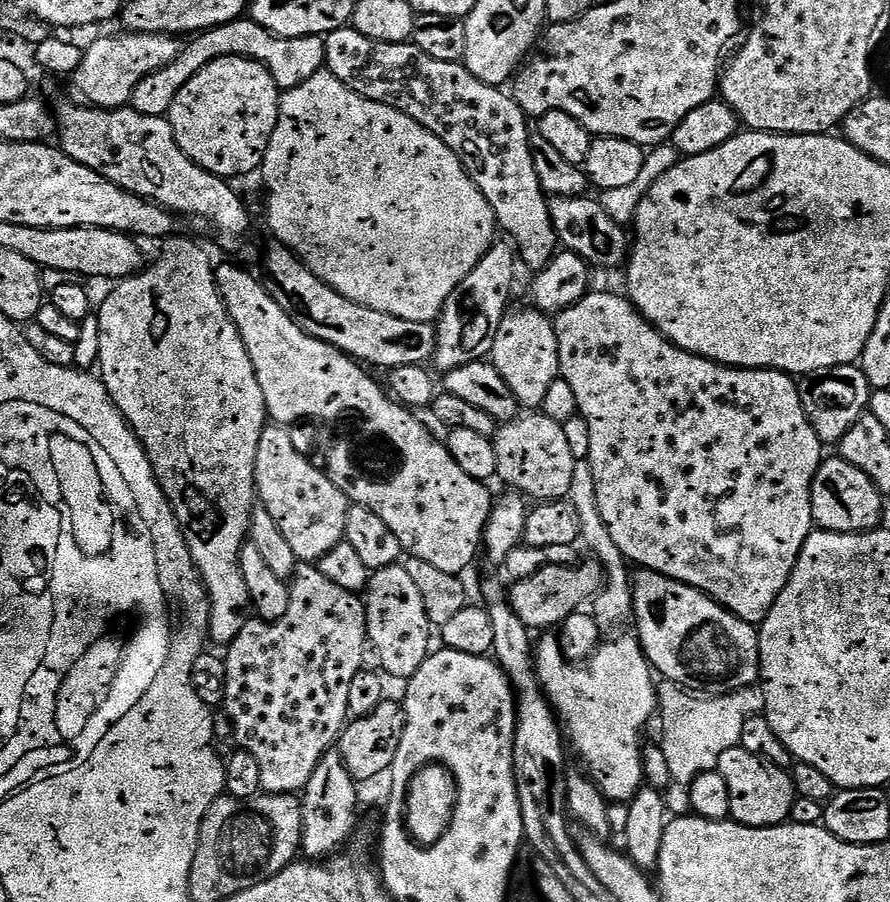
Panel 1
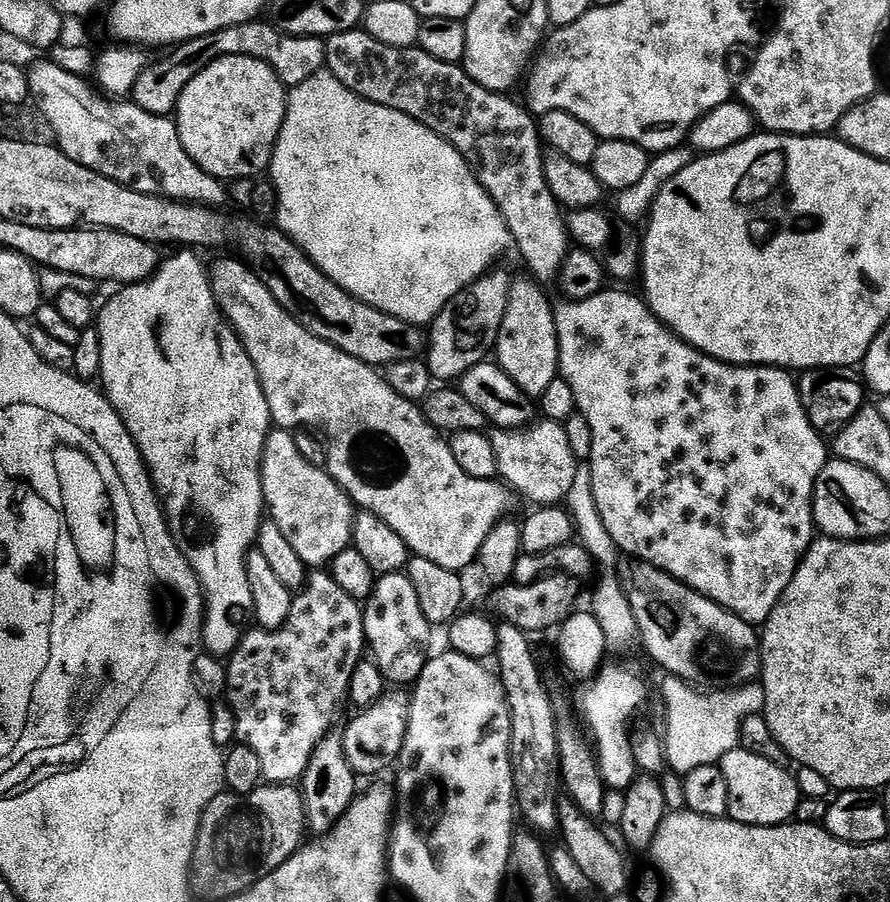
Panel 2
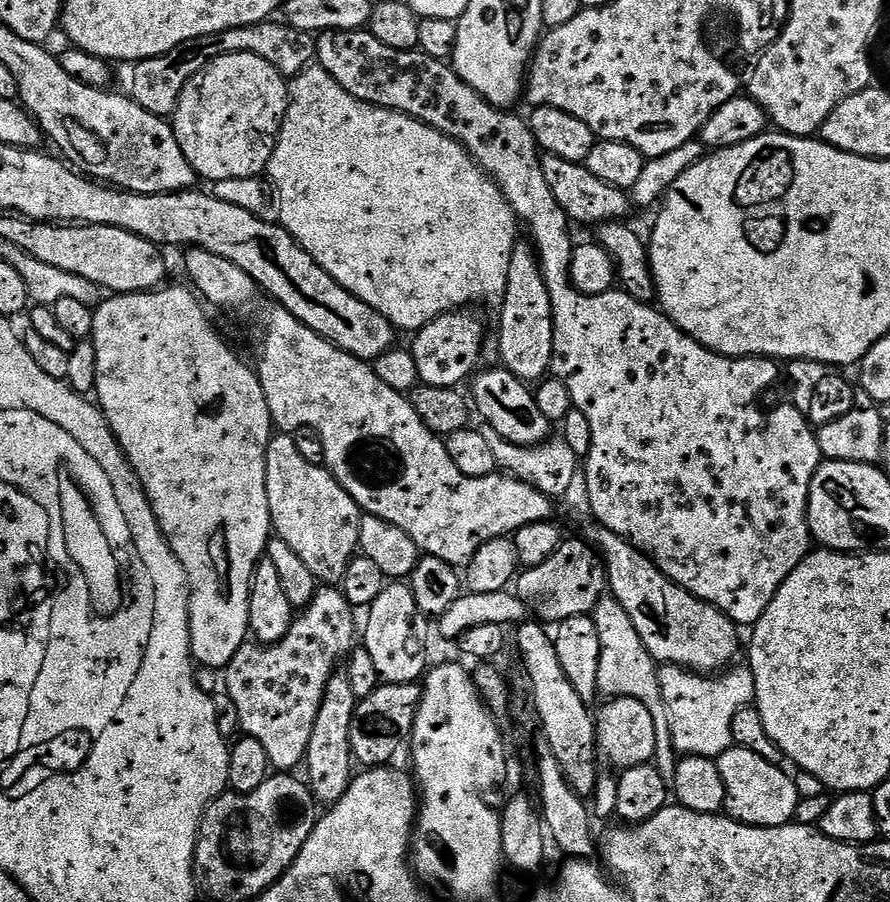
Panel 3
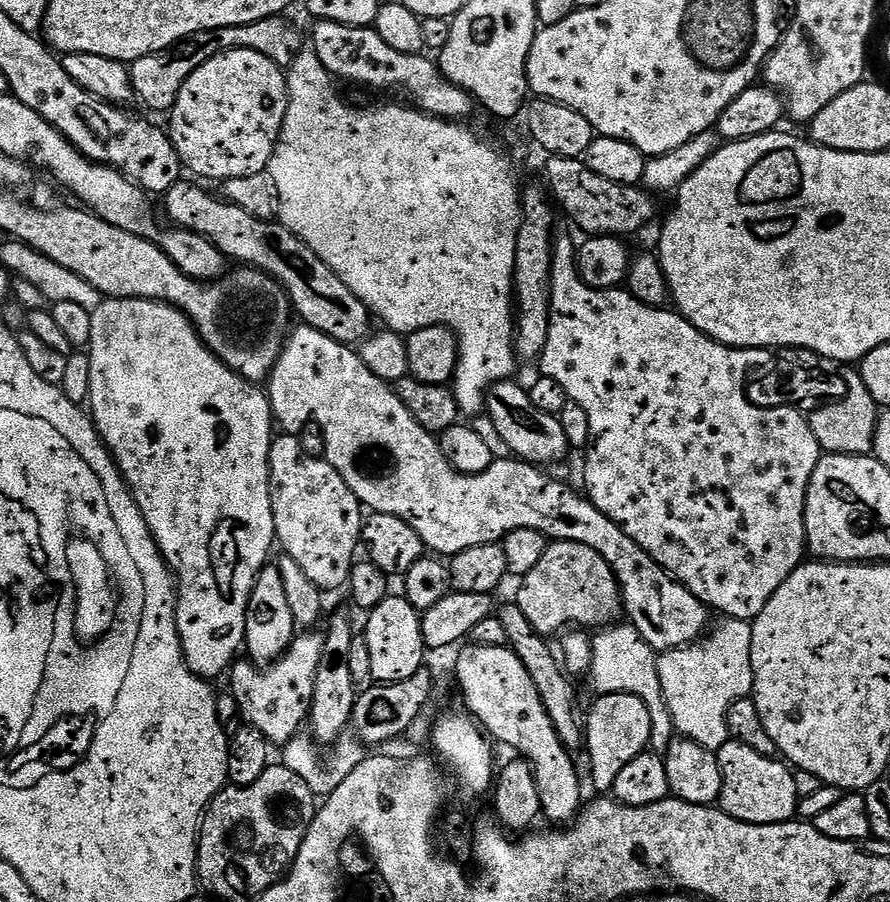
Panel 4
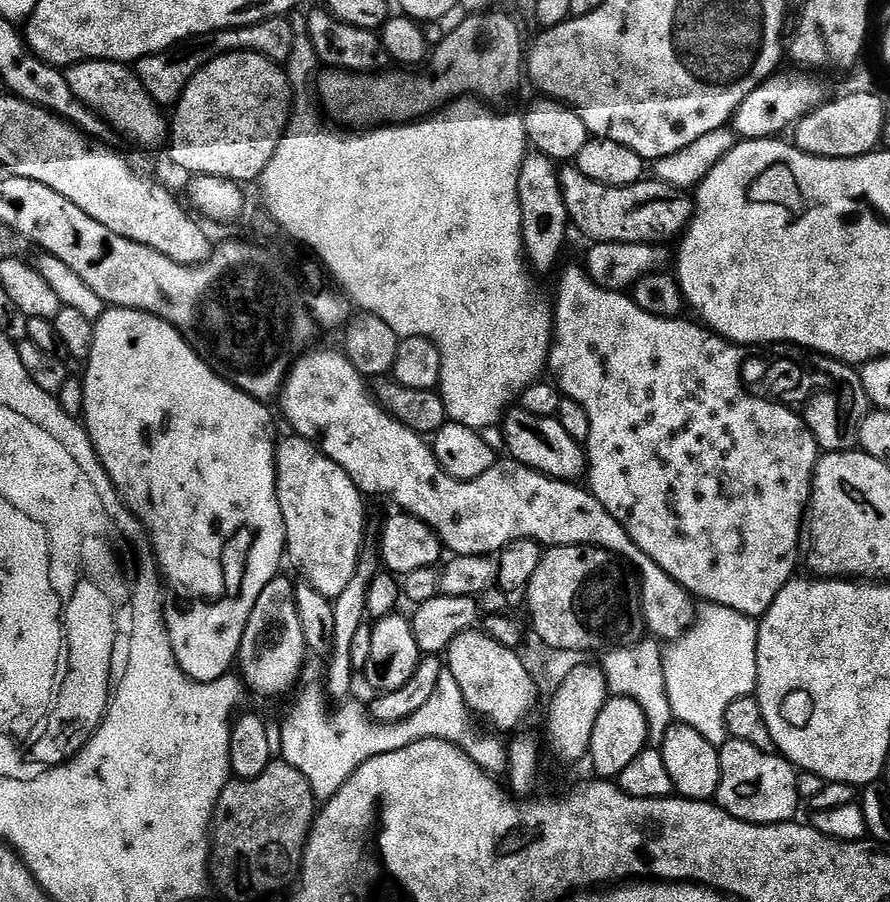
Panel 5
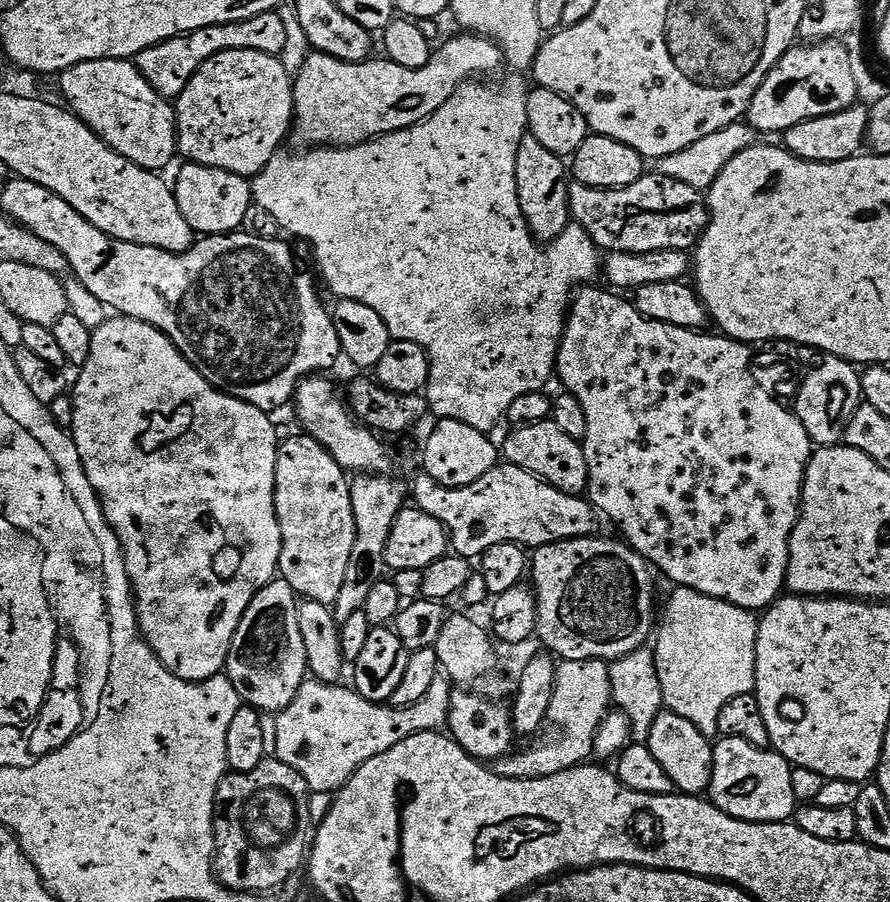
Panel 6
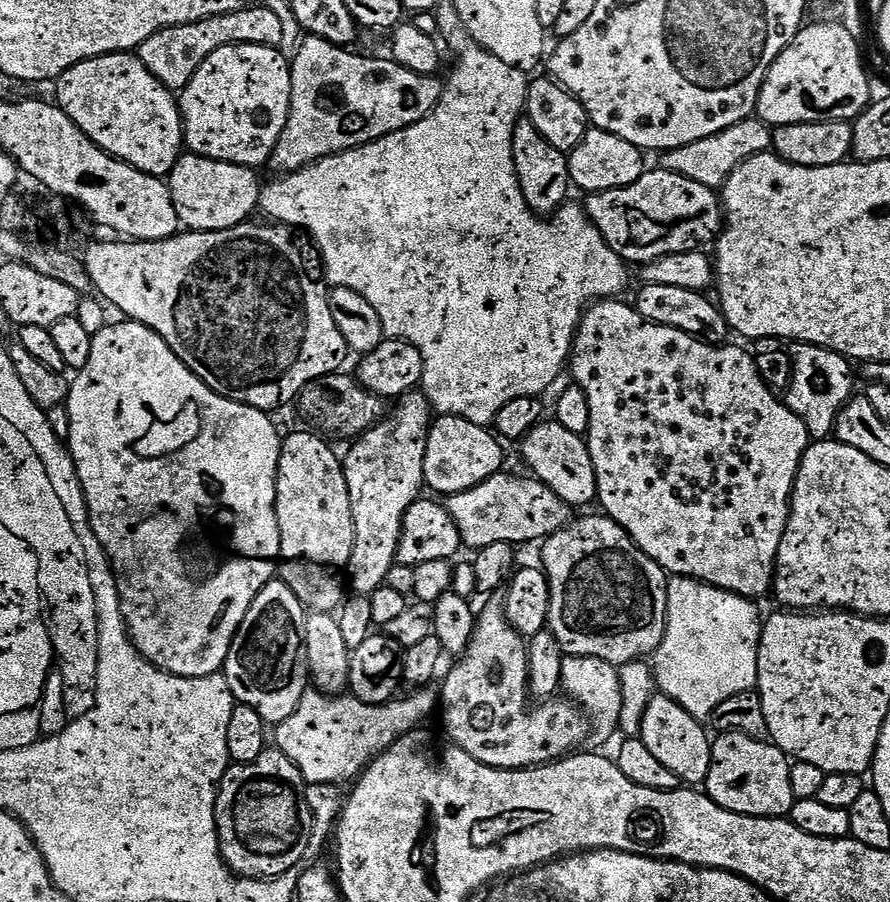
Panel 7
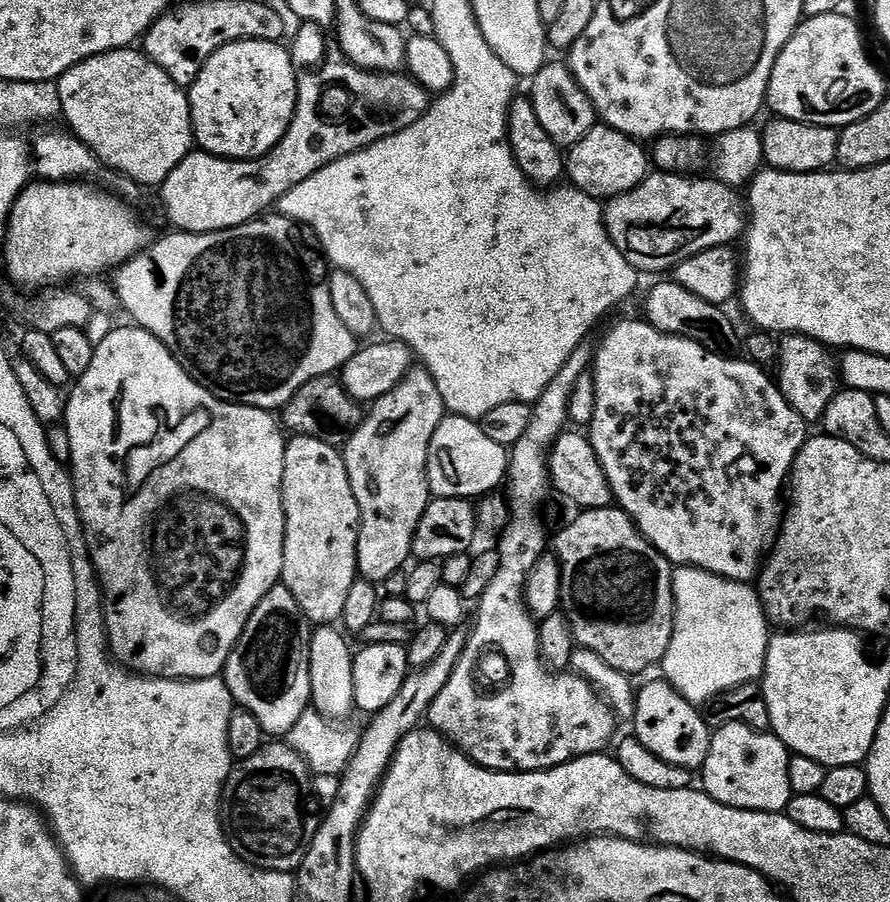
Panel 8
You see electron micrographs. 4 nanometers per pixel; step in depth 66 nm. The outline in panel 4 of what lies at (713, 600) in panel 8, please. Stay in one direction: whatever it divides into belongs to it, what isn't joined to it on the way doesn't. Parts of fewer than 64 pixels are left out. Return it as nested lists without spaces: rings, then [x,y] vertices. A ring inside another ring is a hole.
[[[725,619],[723,623],[709,640],[704,640],[701,644],[689,643],[661,655],[657,666],[661,676],[662,694],[665,696],[675,731],[683,739],[698,742],[698,746],[709,750],[719,750],[730,739],[728,707],[736,700],[752,696],[752,625],[746,620]]]

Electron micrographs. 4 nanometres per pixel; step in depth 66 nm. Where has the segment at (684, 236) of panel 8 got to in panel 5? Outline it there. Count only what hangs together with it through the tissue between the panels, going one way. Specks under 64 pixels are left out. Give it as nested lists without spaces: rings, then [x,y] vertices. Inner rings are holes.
[[[564,166],[559,169],[560,174],[560,189],[562,190],[562,194],[564,195],[564,205],[566,206],[566,210],[568,211],[568,218],[573,229],[576,228],[581,232],[584,236],[589,236],[589,241],[601,244],[602,242],[638,242],[639,244],[646,244],[652,241],[655,241],[656,236],[676,236],[679,237],[681,233],[683,233],[684,229],[687,228],[688,222],[690,219],[690,196],[687,191],[672,188],[668,184],[664,184],[662,181],[657,180],[655,178],[645,178],[643,180],[639,180],[636,184],[631,184],[630,186],[626,186],[625,188],[608,188],[605,184],[599,184],[598,182],[594,182],[590,178],[586,178],[586,174],[582,174],[578,171],[574,166]]]

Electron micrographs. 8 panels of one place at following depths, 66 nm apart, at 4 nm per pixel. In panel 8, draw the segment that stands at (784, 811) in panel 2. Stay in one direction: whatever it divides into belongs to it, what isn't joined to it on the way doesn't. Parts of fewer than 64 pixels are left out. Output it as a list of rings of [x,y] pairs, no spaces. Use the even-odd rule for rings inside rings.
[[[723,724],[721,728],[712,732],[710,750],[702,769],[703,791],[728,808],[741,808],[751,812],[783,813],[793,798],[790,786],[789,759],[788,748],[771,731],[756,732],[745,724]]]

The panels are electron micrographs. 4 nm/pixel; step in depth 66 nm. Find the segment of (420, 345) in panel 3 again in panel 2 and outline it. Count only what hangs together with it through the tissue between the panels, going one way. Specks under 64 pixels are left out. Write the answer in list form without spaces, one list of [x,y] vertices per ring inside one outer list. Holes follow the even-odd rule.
[[[489,271],[470,285],[470,290],[465,290],[456,295],[446,305],[436,319],[430,325],[430,331],[426,336],[426,363],[428,373],[436,382],[456,382],[466,375],[474,366],[485,363],[490,353],[496,347],[496,339],[502,326],[502,318],[506,314],[506,302],[508,301],[508,286],[510,276],[504,272]]]

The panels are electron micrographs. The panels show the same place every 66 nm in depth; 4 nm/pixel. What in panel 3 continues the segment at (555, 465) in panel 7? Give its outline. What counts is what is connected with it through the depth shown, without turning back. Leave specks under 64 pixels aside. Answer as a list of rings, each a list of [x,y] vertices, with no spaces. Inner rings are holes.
[[[495,367],[489,372],[482,373],[481,371],[471,381],[473,384],[470,396],[474,401],[475,411],[476,408],[480,411],[479,419],[492,426],[502,438],[520,447],[534,447],[536,444],[544,443],[549,439],[548,431],[554,428],[554,424],[546,418],[546,414],[542,414],[542,410],[538,410],[538,402],[533,389],[507,368]]]

